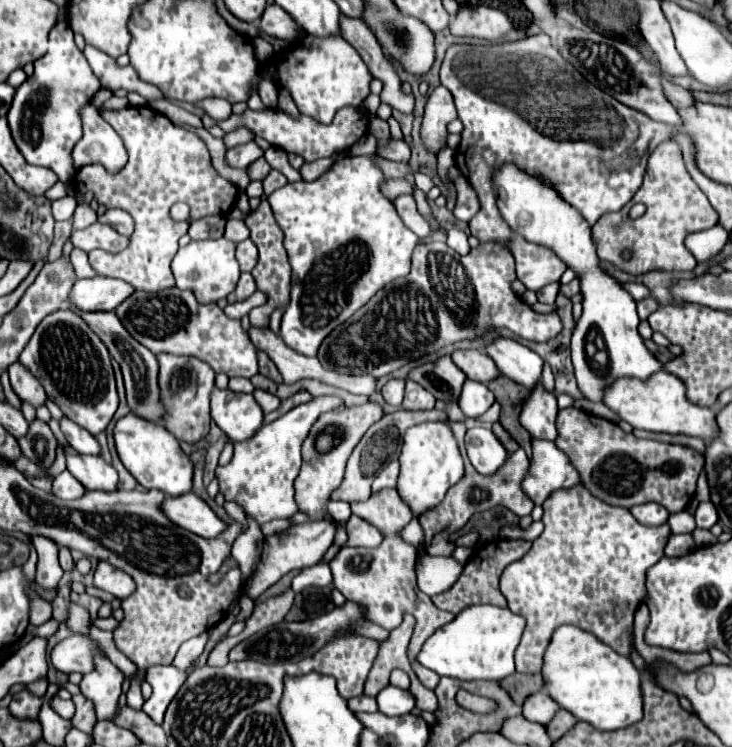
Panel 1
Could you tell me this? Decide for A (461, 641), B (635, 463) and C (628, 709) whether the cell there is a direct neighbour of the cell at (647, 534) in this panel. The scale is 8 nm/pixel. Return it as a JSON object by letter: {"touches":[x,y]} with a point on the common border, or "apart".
{"A":{"touches":[522,633]},"B":{"touches":[602,499]},"C":{"touches":[588,634]}}

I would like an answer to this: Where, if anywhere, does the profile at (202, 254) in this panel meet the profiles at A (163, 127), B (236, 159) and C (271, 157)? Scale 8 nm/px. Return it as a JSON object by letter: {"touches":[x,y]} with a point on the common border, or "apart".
{"A":{"touches":[171,268]},"B":"apart","C":"apart"}

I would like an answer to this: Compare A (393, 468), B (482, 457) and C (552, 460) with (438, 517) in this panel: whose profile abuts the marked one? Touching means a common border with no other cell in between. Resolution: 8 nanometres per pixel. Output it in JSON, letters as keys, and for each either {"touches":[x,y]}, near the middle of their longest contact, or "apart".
{"A":"apart","B":{"touches":[495,472]},"C":{"touches":[523,480]}}

